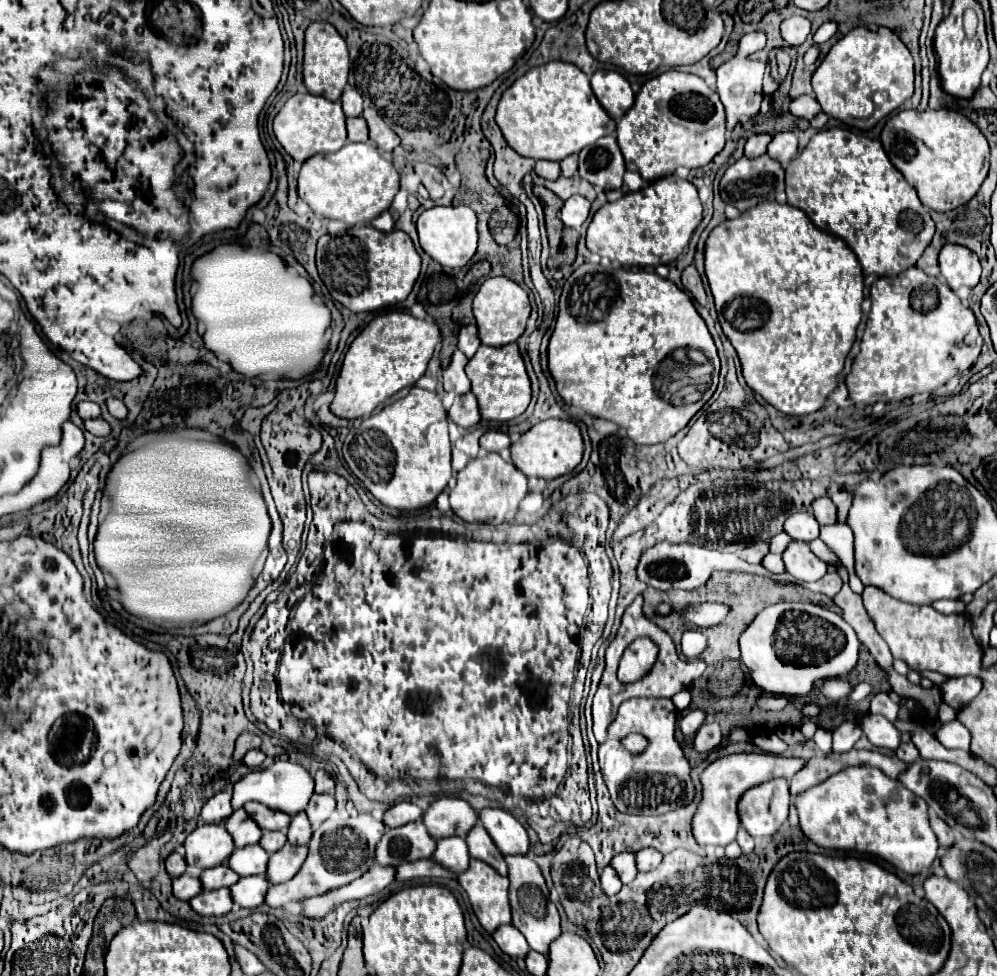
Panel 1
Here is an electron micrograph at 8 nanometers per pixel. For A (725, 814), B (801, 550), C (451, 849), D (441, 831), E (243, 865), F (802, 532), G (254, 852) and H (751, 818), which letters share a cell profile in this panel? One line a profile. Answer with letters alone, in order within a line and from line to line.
A
B
C
D
E G
F
H

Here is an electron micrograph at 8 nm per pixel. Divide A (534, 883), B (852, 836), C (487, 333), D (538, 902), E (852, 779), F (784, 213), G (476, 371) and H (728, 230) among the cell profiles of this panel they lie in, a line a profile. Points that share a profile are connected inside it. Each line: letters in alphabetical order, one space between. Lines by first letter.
A D
B E
C
F H
G

